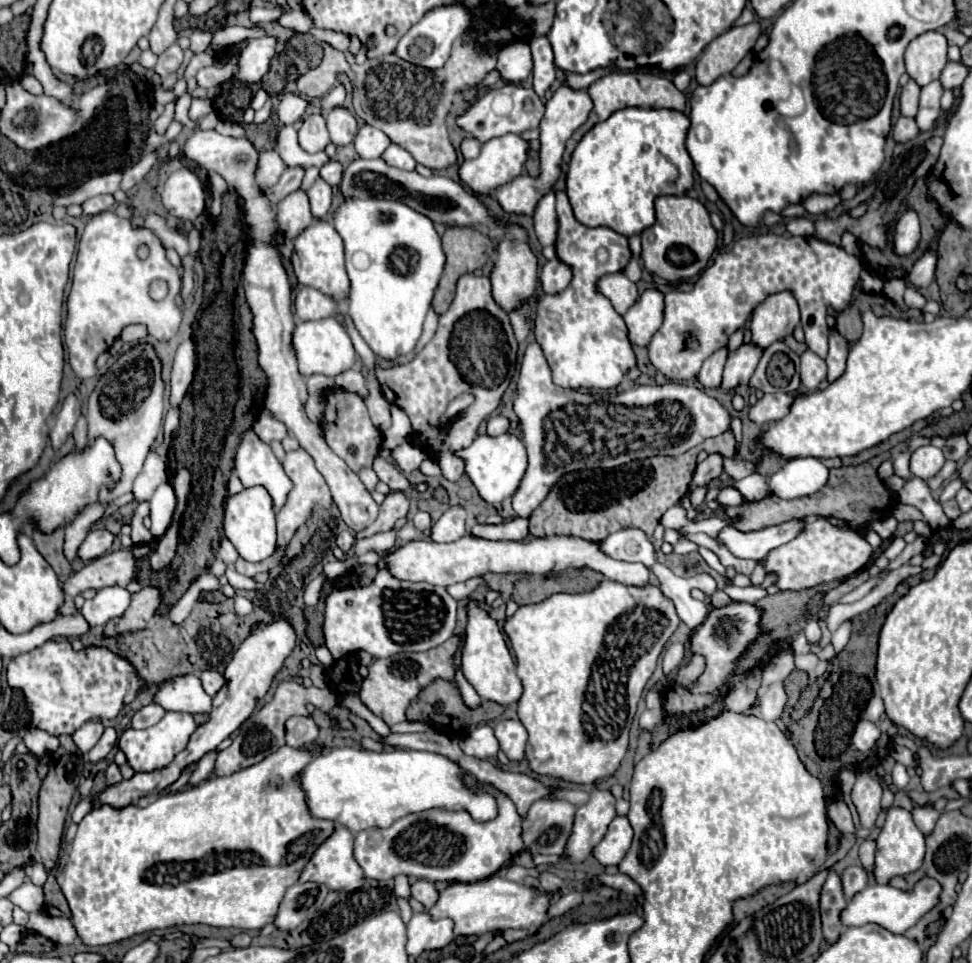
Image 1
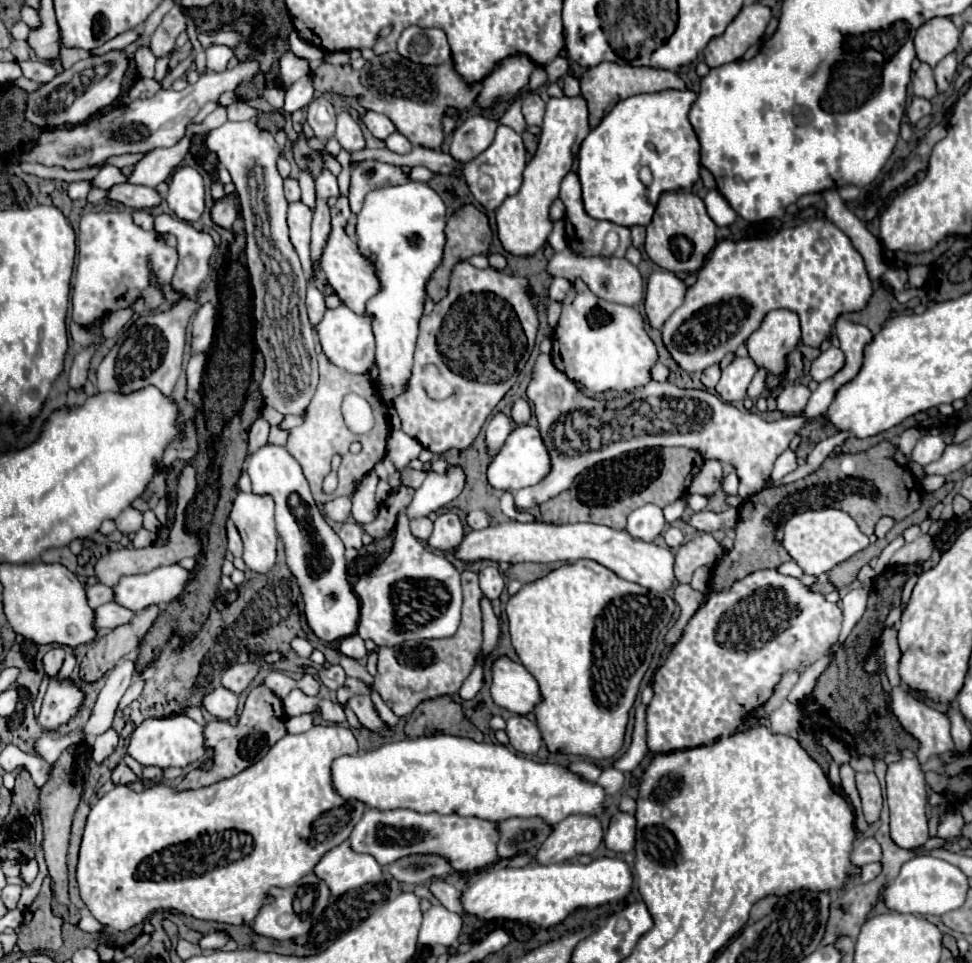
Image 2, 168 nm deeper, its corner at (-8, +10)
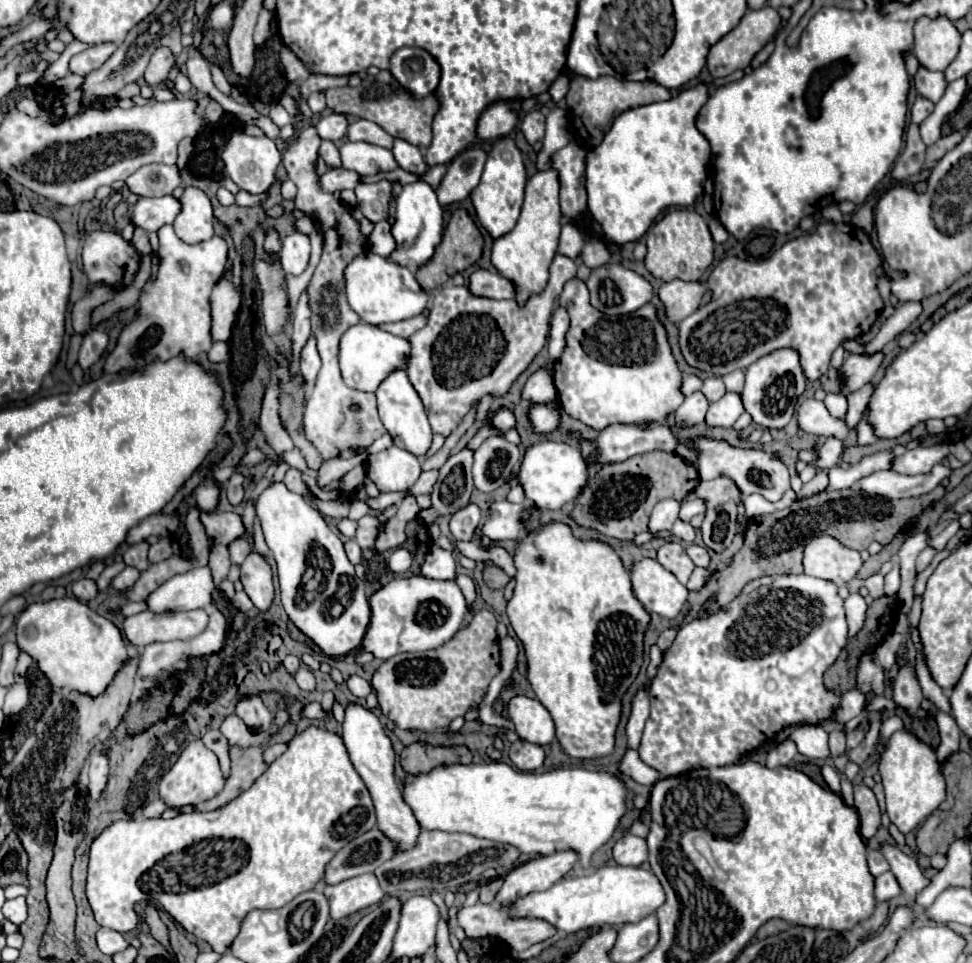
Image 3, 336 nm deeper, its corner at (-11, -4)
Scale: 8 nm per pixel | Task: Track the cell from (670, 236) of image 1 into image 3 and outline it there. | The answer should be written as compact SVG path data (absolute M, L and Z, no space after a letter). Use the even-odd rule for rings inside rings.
M680 208L680 210L670 210L662 220L650 226L646 232L646 244L648 244L648 254L646 254L646 268L654 278L660 278L664 282L670 282L674 278L680 280L700 280L706 268L714 260L714 240L710 236L706 220L692 210Z

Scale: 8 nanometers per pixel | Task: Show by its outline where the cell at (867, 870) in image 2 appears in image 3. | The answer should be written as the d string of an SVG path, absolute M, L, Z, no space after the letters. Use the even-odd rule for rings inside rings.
M884 872L876 878L876 900L878 902L886 902L886 900L892 900L894 896L902 894L902 888L896 880L896 876L892 872Z

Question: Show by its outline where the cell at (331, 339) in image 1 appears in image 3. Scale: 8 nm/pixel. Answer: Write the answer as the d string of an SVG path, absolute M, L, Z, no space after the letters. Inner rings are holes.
M356 324L344 332L340 340L340 370L342 378L348 386L364 392L376 392L382 380L388 378L394 370L406 370L408 368L408 354L410 354L410 342L406 338L394 336L390 332L384 332L372 324Z

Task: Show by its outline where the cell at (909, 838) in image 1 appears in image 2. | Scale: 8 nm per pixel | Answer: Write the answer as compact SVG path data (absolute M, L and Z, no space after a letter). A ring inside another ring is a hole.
M903 758L899 762L889 764L887 768L887 804L891 812L891 840L899 848L917 848L923 846L929 838L929 822L927 822L927 790L925 776L919 768L917 758Z

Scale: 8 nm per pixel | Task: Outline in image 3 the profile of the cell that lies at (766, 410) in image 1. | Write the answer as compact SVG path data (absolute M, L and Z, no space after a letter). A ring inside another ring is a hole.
M814 398L804 400L798 408L798 424L804 432L820 436L820 438L838 438L838 440L846 440L850 434L850 428L846 426L846 422L842 418L834 418L824 402L818 402Z

